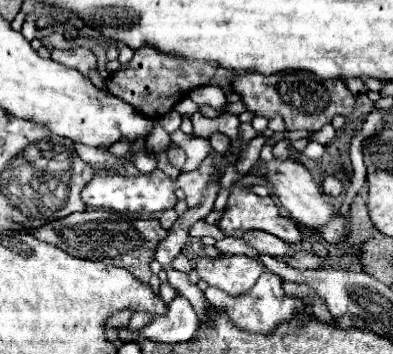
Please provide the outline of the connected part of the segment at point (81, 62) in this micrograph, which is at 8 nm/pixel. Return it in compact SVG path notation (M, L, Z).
M88 48L54 49L51 52L51 59L65 66L75 68L85 76L93 79L91 81L96 87L108 92L104 80L97 72L97 58Z

